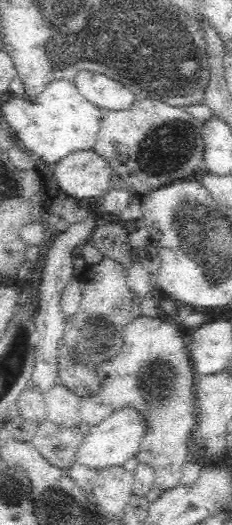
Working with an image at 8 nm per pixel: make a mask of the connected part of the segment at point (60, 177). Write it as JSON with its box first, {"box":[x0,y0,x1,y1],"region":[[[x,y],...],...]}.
{"box":[53,149,114,203],"region":[[[91,149],[69,153],[53,164],[53,168],[55,180],[61,188],[62,195],[73,197],[80,203],[85,200],[103,198],[104,194],[110,189],[110,183],[114,175],[107,161]]]}

